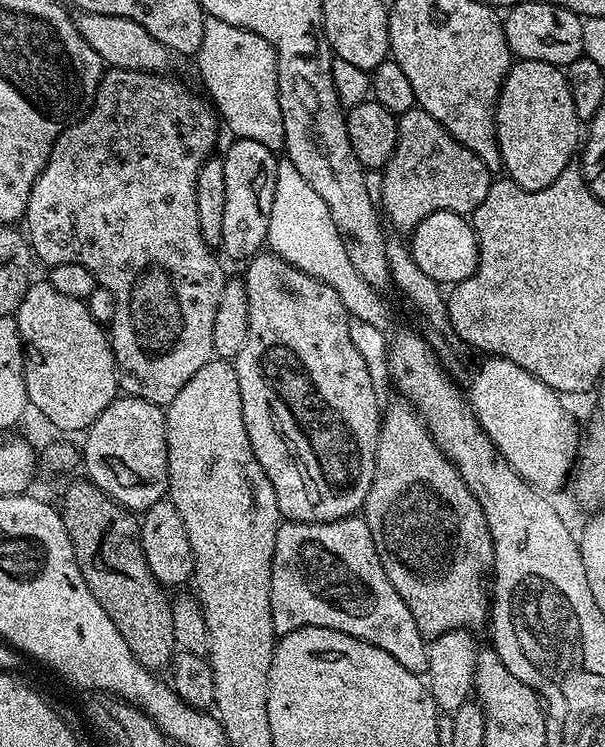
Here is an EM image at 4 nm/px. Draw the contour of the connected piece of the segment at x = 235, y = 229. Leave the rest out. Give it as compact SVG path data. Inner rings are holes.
M239 138L231 141L228 153L222 156L226 170L226 211L222 213L222 238L219 247L232 260L247 261L257 255L268 243L270 206L274 206L274 178L277 153L262 146L262 142L250 142Z

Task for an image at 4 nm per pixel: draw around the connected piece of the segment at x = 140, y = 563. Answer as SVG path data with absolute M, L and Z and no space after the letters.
M84 478L65 490L64 508L61 507L59 513L70 534L70 542L74 546L74 554L82 570L82 578L86 578L86 586L90 586L90 594L94 594L102 610L110 614L110 622L118 626L118 634L126 638L126 646L130 646L130 650L136 655L136 661L149 670L161 670L160 668L164 667L167 669L178 652L174 638L172 600L169 593L154 578L146 562L146 554L140 541L139 519L116 500L112 500L98 485Z

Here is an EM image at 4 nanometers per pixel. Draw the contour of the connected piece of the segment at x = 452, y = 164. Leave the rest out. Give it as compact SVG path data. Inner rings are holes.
M419 106L399 113L396 122L396 145L392 156L382 169L382 184L378 193L378 204L386 217L387 223L397 228L400 234L411 234L426 218L435 212L456 212L467 217L478 206L482 206L482 198L486 198L486 190L490 190L494 179L493 173L462 142L458 142L445 130L426 110Z

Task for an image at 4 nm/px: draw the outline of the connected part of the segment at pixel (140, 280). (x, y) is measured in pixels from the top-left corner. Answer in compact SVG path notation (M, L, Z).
M114 68L105 71L96 88L96 99L91 108L75 122L64 129L50 150L50 158L42 170L42 174L34 182L28 199L26 213L26 235L33 257L45 266L78 262L94 274L99 287L110 290L114 298L118 298L118 310L114 310L114 318L110 325L112 353L116 359L116 379L121 393L137 396L151 404L167 406L169 402L213 359L212 343L214 342L214 314L218 314L218 302L222 299L222 290L226 273L222 265L216 261L213 249L202 238L202 230L198 226L198 206L196 205L196 179L198 170L213 155L212 147L216 144L216 124L218 116L210 107L203 95L195 96L180 80L171 80L171 75L158 72L139 72Z

